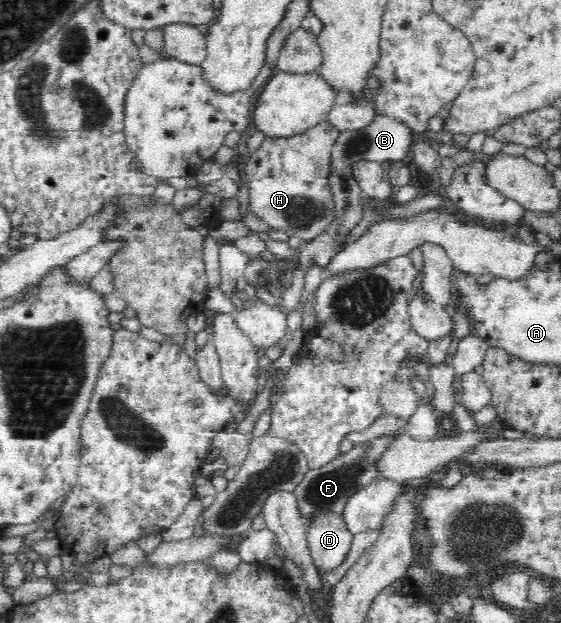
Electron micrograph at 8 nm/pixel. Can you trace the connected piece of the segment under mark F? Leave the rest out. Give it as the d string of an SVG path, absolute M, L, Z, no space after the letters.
M397 432L379 435L369 442L354 442L349 452L339 452L328 463L319 468L308 468L300 483L295 486L292 494L297 500L297 508L307 521L326 511L342 514L348 499L379 477L379 460L389 450L389 446L397 442Z

